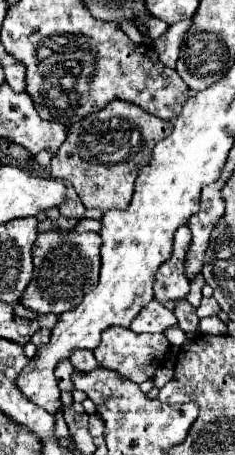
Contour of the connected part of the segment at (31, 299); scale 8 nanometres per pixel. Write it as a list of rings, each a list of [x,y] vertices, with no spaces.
[[[46,231],[40,233],[34,243],[34,277],[26,291],[22,293],[20,303],[28,309],[32,309],[38,315],[44,313],[56,313],[62,315],[66,311],[72,311],[98,283],[100,273],[100,247],[98,233],[82,233],[72,235],[68,231]]]

